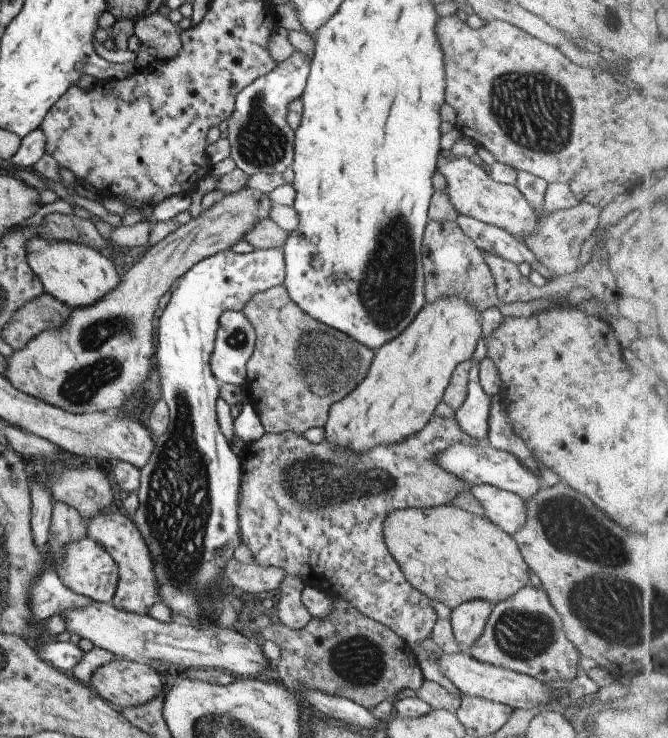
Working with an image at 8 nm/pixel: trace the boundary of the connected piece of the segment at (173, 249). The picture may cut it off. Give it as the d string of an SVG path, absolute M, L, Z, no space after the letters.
M247 186L216 197L209 208L202 210L194 218L191 217L187 223L179 225L161 241L147 248L142 256L132 262L131 268L123 274L119 284L111 292L92 305L71 309L68 319L58 329L40 332L24 344L22 349L14 351L10 358L6 358L3 378L22 393L71 414L116 412L125 402L130 401L131 395L142 393L143 382L147 380L147 374L151 370L153 312L159 304L159 298L194 264L215 253L223 255L223 252L231 250L260 220L268 218L272 204L267 193Z

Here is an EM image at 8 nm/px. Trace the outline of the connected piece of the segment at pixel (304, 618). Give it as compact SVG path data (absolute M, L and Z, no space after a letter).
M285 575L278 586L277 620L290 629L303 628L312 619L300 599L300 592L304 585L298 576Z

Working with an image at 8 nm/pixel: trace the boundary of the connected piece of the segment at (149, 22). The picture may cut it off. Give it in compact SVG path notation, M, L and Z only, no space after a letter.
M157 11L145 18L134 19L133 34L143 47L149 46L157 50L153 60L173 58L173 55L180 49L178 29L169 19L161 17Z

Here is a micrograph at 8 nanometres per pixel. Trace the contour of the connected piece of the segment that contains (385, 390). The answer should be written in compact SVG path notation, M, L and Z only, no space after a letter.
M460 295L424 303L413 320L395 338L383 343L373 355L367 376L351 394L331 404L322 426L324 439L352 453L364 453L379 445L394 445L419 432L441 402L451 372L460 362L470 360L482 328L478 312Z

